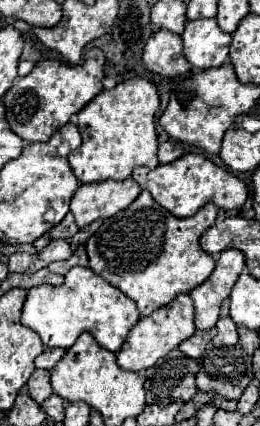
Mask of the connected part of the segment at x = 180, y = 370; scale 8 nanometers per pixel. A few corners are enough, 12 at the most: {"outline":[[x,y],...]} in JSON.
{"outline":[[179,348],[147,370],[145,400],[189,402],[199,366]]}

